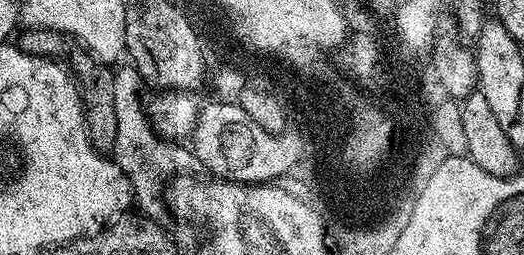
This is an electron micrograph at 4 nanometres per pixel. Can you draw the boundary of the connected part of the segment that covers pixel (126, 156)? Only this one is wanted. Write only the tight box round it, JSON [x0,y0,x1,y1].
[110,64,202,223]

